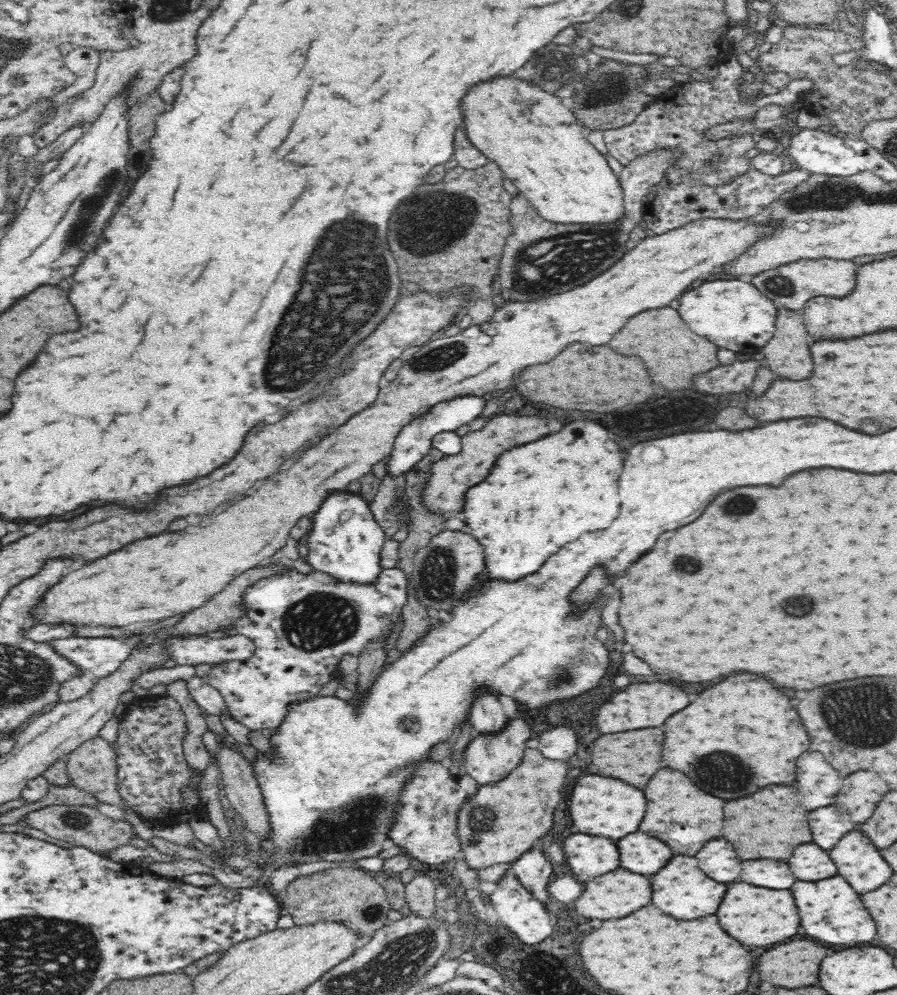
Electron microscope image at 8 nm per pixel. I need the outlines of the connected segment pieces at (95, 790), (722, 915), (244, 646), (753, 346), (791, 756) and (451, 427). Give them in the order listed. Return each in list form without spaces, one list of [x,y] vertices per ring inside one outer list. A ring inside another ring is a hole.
[[[97,736],[80,744],[74,752],[66,756],[66,761],[74,786],[78,786],[80,791],[92,793],[98,802],[114,804],[126,812],[126,804],[117,789],[118,753],[116,753],[116,748],[112,747],[112,743]]]
[[[734,882],[728,886],[716,916],[720,928],[726,934],[748,946],[770,946],[776,942],[784,942],[790,936],[794,936],[800,926],[796,906],[788,890],[756,888],[746,882]]]
[[[238,635],[192,636],[188,639],[168,640],[171,658],[178,665],[219,667],[232,661],[248,660],[254,654],[255,644],[249,638]]]
[[[705,279],[682,294],[680,314],[698,334],[718,346],[738,352],[760,350],[774,334],[778,306],[748,279]]]
[[[754,674],[730,676],[724,682],[714,684],[688,708],[672,714],[666,720],[664,734],[662,756],[666,766],[684,770],[698,788],[724,800],[742,798],[768,784],[794,784],[796,760],[810,750],[810,738],[790,700],[768,680]],[[758,752],[760,780],[750,776],[748,766],[738,758],[754,756]]]
[[[464,396],[457,400],[450,400],[438,404],[422,416],[412,420],[411,424],[402,428],[395,438],[388,460],[386,460],[386,472],[390,478],[400,478],[408,474],[418,462],[422,461],[433,447],[433,438],[441,432],[455,431],[458,427],[470,423],[480,416],[485,408],[486,401],[482,397]]]

